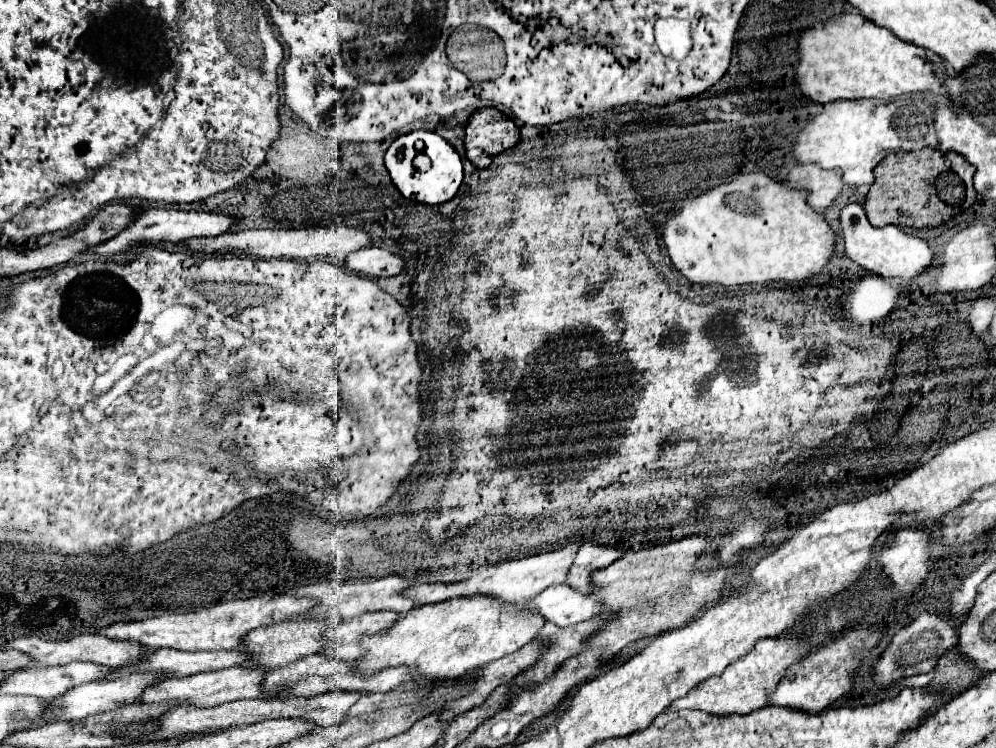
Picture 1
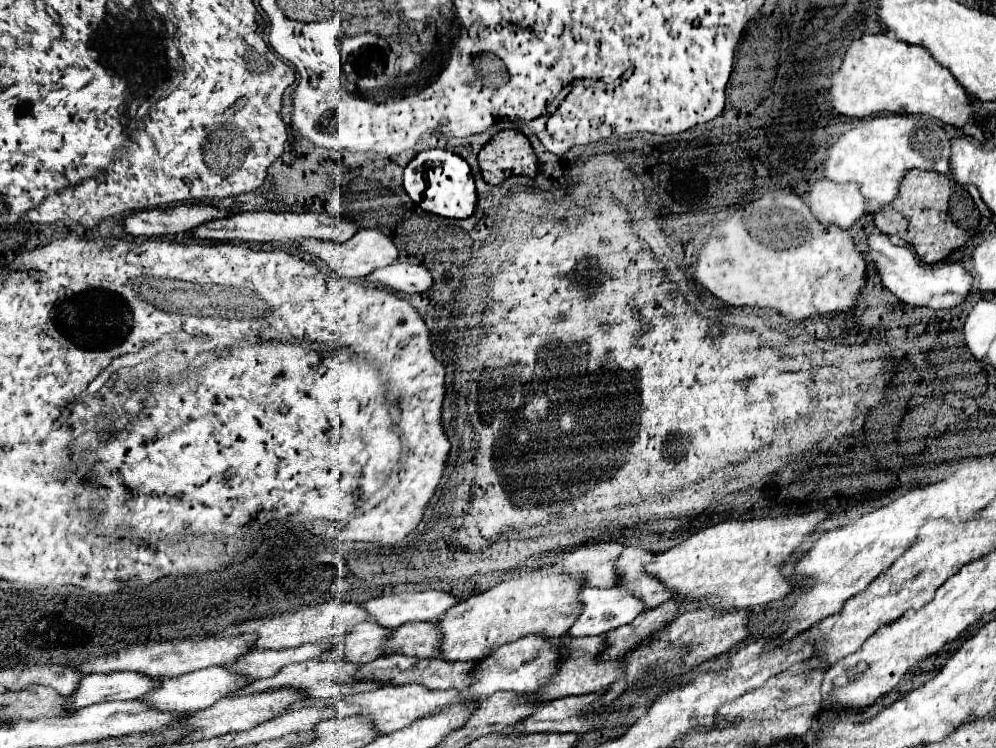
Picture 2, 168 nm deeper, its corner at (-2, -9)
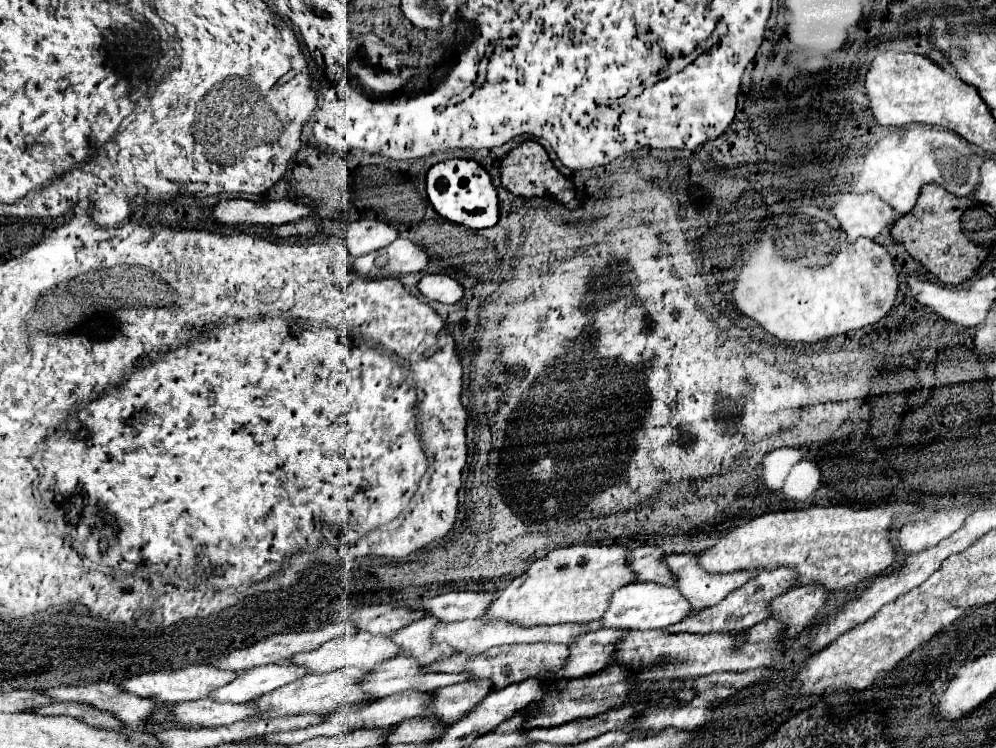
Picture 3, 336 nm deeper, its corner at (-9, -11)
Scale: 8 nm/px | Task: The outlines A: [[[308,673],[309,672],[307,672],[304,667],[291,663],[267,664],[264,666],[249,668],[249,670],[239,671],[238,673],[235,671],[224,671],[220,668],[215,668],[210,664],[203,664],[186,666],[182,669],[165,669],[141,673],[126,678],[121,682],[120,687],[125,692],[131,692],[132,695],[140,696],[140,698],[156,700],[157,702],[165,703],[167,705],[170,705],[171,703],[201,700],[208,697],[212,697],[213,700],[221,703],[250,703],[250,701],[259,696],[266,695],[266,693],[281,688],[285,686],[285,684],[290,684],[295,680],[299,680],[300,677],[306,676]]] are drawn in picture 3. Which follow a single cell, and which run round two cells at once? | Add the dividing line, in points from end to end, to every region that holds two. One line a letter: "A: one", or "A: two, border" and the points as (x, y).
A: two, border (237, 673), (232, 681), (217, 687), (210, 694), (211, 696)

